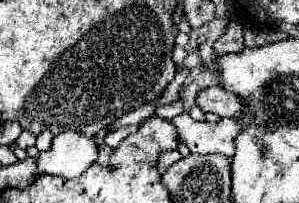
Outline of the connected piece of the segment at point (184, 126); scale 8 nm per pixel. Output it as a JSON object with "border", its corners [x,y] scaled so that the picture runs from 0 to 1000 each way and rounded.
{"border":[[[609,557],[569,596],[595,645],[595,695],[615,704],[635,754],[749,754],[783,764],[783,685],[803,645],[803,606],[783,586],[742,586],[736,606],[649,596],[629,557]]]}

